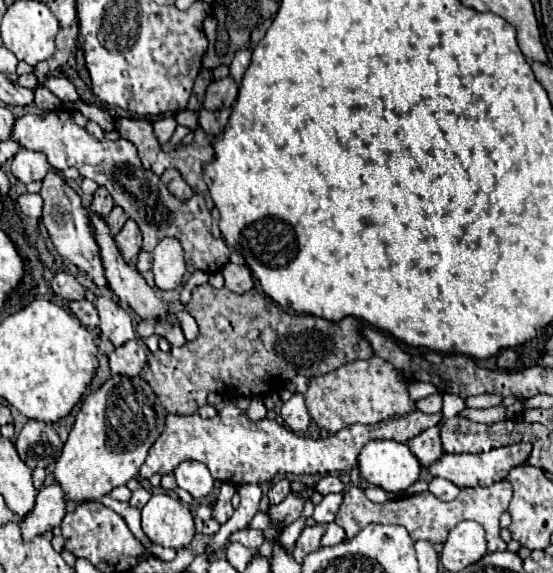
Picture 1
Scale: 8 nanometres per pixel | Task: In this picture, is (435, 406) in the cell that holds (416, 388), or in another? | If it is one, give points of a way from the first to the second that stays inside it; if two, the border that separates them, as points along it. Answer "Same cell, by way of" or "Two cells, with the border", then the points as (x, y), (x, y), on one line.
Two cells, with the border (416, 403), (418, 402), (418, 400), (422, 400), (422, 398), (425, 398), (426, 396), (431, 396), (432, 394), (437, 394), (440, 392)

